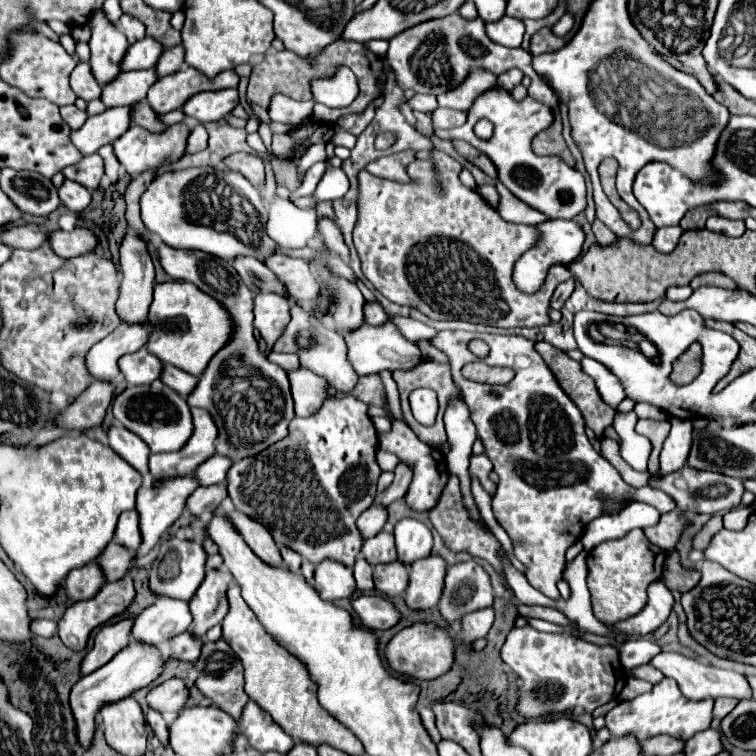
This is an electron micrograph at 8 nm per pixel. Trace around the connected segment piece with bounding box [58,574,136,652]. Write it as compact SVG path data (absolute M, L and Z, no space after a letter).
M126 574L122 580L106 582L94 598L74 602L72 606L66 608L62 620L58 622L58 636L60 636L60 640L62 640L70 650L74 650L74 652L84 650L86 644L88 644L90 632L92 632L96 626L100 626L100 624L104 624L106 620L110 620L112 616L124 612L124 608L134 600L134 594L136 594L136 592L134 592L134 584L132 584L130 574Z

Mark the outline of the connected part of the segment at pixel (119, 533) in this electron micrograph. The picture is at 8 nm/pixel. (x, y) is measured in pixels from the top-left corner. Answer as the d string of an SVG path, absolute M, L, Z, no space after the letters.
M128 510L120 516L118 528L116 528L116 540L130 550L136 550L140 546L140 530L138 530L136 510Z

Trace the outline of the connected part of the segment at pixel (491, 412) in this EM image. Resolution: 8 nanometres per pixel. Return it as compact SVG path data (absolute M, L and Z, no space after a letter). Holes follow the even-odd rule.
M444 330L430 342L450 358L454 382L464 394L486 456L492 460L494 472L500 478L492 498L494 516L514 540L514 554L526 566L524 576L536 590L550 598L560 598L556 582L566 566L566 550L582 536L586 524L604 512L616 512L632 502L650 504L660 514L676 508L676 502L664 492L650 486L628 486L618 470L592 448L586 436L584 416L536 352L534 340L514 334ZM470 340L484 340L490 346L488 356L474 356L468 350ZM474 360L490 366L508 366L516 370L516 378L502 386L470 382L462 376L462 368Z

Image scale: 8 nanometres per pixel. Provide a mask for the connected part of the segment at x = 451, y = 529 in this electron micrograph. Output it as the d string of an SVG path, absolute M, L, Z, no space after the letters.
M450 476L444 492L440 494L440 500L436 502L436 508L432 508L430 512L430 520L434 524L434 528L440 532L440 536L444 538L446 546L450 546L454 552L462 552L466 550L468 554L476 556L476 558L484 558L488 560L496 570L502 570L502 564L500 564L500 558L498 558L498 552L504 552L500 542L488 534L480 524L472 522L468 518L468 512L464 510L464 504L462 504L462 494L460 494L460 482L456 476Z

